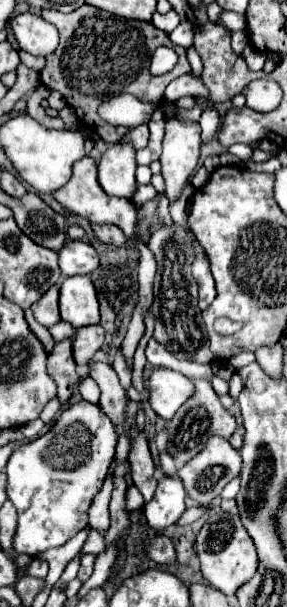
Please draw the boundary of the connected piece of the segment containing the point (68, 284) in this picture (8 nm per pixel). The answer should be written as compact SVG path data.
M71 276L61 284L61 318L73 328L99 324L99 302L89 276Z

